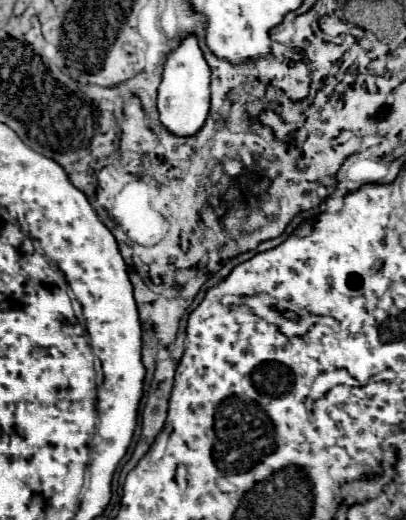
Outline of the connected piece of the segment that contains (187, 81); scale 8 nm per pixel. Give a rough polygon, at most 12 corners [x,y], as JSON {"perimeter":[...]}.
{"perimeter":[[186,36],[166,60],[160,124],[178,138],[202,130],[210,68]]}

